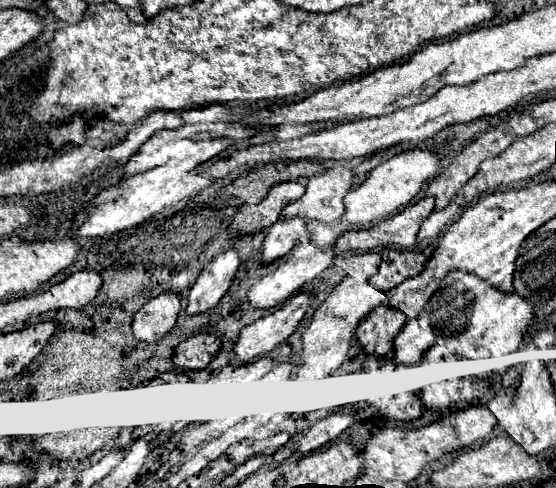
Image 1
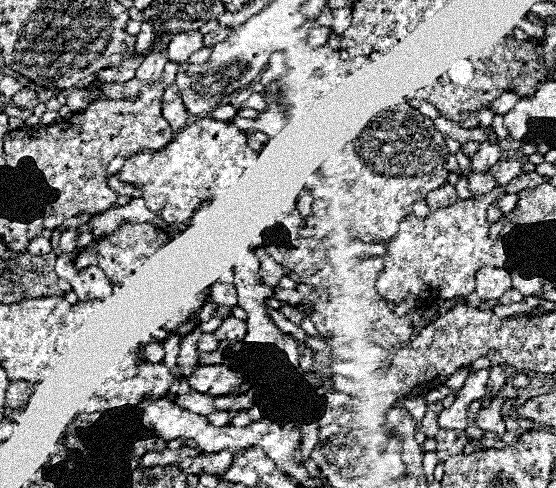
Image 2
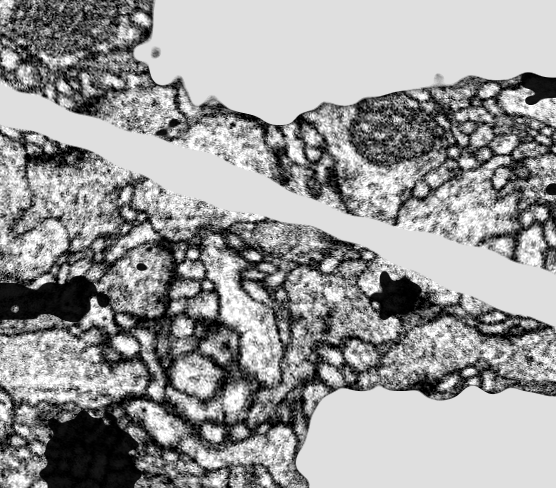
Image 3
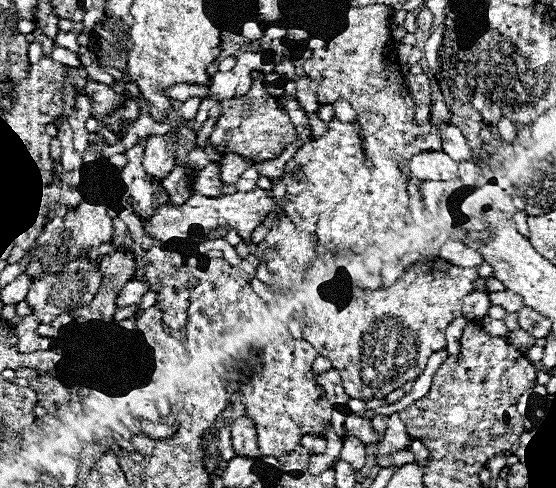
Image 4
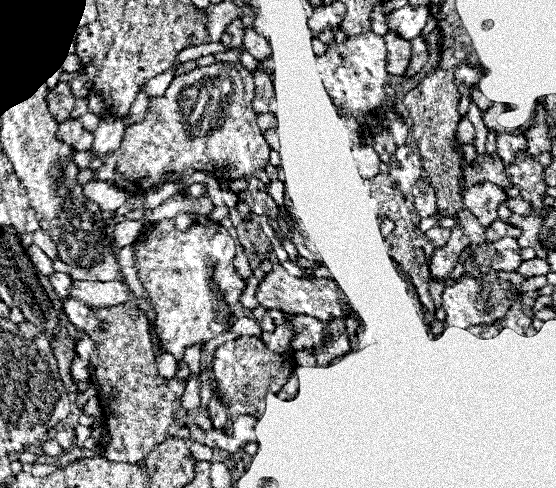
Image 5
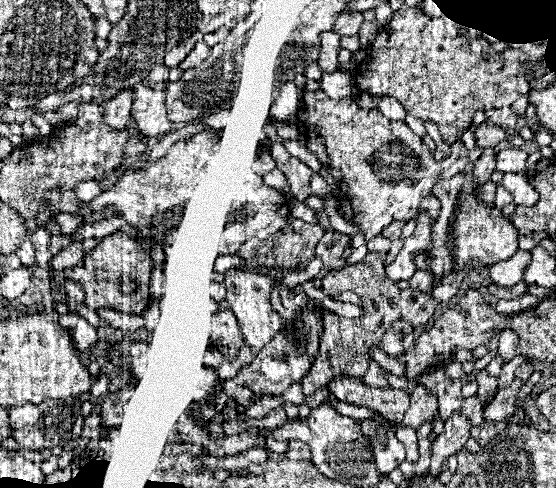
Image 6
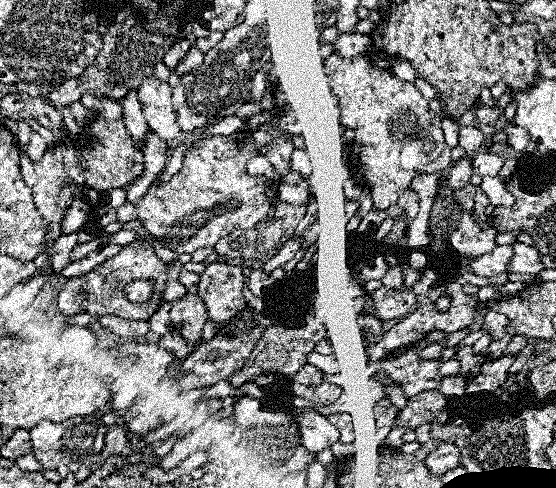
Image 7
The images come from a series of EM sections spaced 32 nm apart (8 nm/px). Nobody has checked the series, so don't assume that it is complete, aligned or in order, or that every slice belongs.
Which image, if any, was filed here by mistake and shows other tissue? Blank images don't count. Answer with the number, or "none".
1

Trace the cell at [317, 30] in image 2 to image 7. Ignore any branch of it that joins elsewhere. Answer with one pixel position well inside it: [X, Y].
[351, 45]

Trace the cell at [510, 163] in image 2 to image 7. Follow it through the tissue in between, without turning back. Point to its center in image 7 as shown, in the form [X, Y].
[482, 164]

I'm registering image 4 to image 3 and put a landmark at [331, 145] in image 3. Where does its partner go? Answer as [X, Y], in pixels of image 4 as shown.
[385, 290]

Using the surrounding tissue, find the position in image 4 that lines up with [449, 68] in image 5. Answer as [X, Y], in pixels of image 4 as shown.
[187, 434]

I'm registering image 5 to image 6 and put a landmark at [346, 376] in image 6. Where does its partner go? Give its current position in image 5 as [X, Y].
[433, 260]

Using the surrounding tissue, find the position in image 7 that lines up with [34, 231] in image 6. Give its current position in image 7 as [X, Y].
[60, 237]

